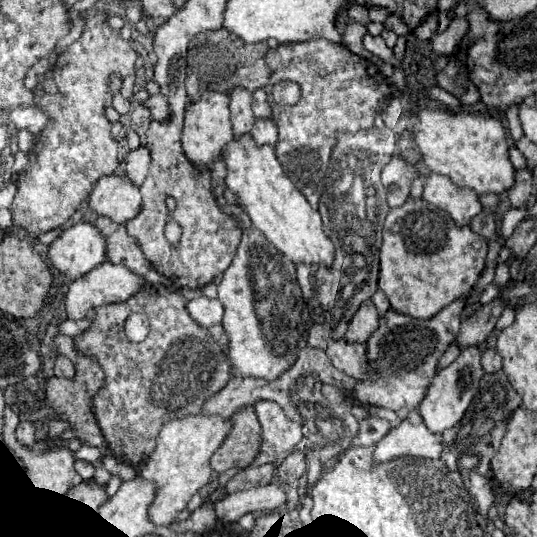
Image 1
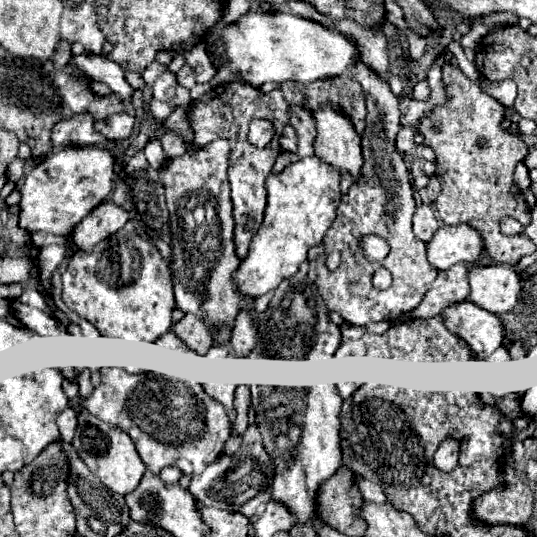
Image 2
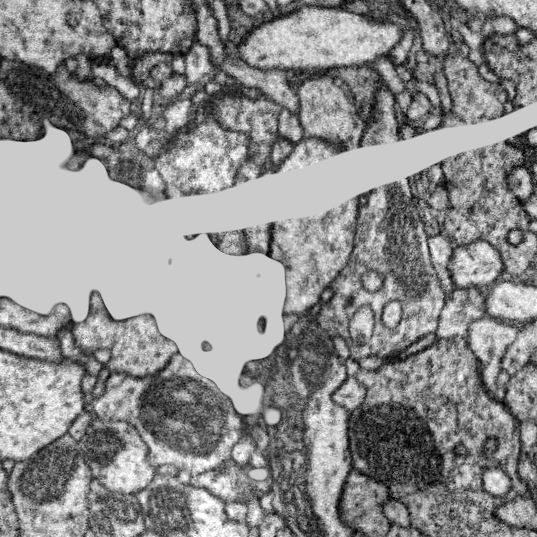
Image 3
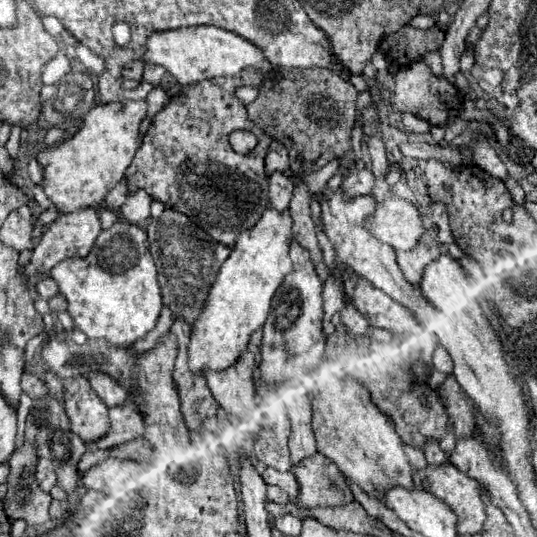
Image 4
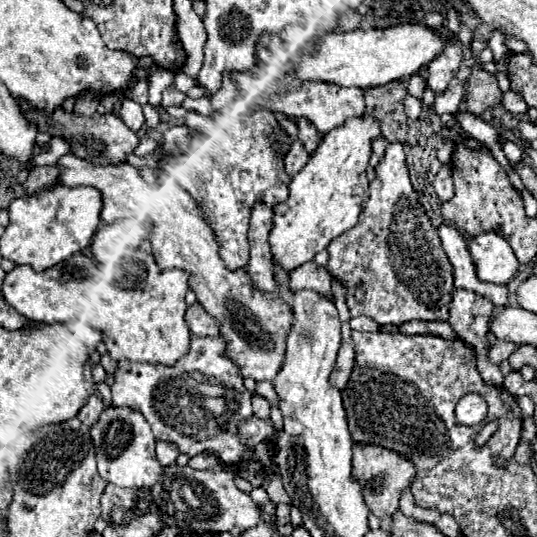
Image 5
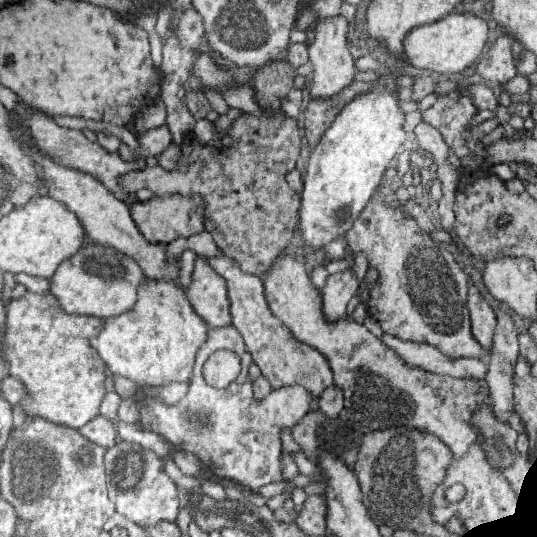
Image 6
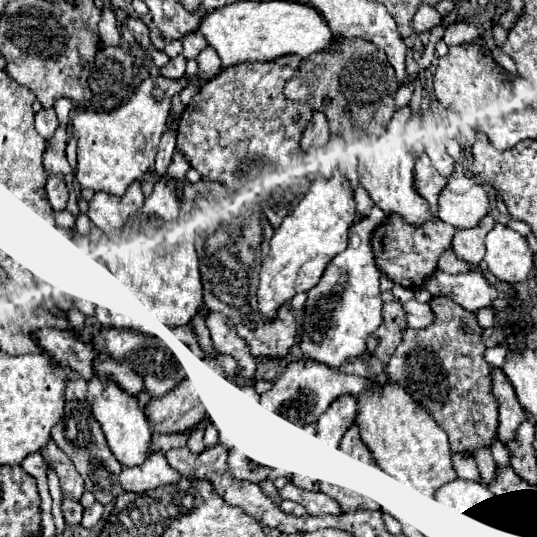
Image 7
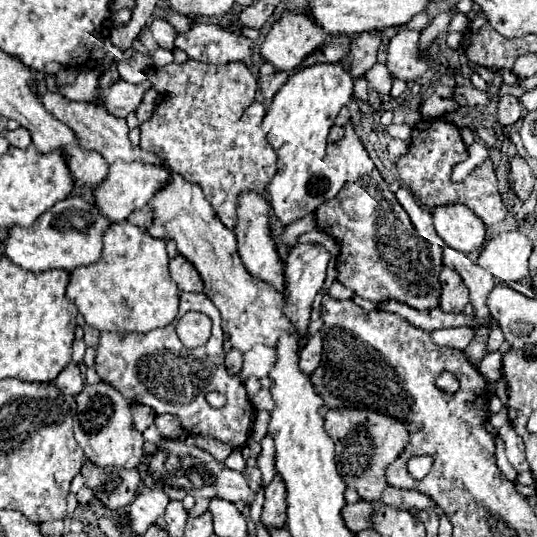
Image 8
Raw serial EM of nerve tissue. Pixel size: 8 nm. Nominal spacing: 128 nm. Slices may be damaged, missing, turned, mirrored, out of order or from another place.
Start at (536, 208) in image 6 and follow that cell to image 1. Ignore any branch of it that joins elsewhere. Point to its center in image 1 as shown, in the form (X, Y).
(77, 146)

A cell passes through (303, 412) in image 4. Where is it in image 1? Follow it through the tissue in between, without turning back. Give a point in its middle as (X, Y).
(279, 436)

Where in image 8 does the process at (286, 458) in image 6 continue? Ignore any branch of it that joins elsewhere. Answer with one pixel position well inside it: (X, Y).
(267, 462)

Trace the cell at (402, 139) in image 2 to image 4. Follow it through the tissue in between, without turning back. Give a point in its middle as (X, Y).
(360, 182)

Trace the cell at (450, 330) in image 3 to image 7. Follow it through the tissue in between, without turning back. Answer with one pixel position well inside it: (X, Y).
(469, 245)

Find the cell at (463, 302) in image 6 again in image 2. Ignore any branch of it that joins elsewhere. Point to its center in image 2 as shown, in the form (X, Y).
(382, 203)

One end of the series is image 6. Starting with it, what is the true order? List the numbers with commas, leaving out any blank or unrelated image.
6, 8, 5, 3, 2, 1, 7, 4

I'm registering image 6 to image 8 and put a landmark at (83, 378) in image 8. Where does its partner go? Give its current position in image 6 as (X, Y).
(106, 422)

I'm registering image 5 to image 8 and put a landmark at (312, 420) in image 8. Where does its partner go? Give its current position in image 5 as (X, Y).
(342, 449)

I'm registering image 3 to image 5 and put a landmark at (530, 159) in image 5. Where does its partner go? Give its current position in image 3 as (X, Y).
(528, 175)

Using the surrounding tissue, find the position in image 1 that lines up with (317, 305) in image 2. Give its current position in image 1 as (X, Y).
(237, 262)

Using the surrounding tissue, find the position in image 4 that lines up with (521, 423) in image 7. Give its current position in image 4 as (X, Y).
(489, 442)

